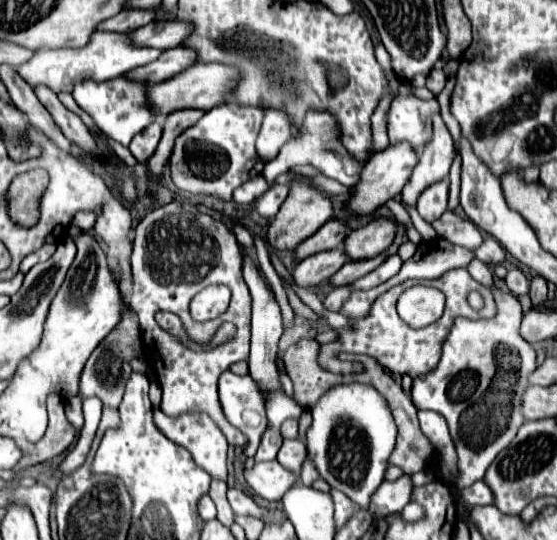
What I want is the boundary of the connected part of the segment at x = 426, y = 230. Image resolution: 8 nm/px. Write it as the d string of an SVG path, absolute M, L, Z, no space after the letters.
M401 202L403 207L407 210L409 213L411 220L413 222L414 227L416 230L420 233L420 235L423 238L423 241L429 242L429 240L434 240L436 238L436 232L431 224L428 222L425 222L417 212L416 208L413 208L411 206L407 206L406 204L403 204Z

